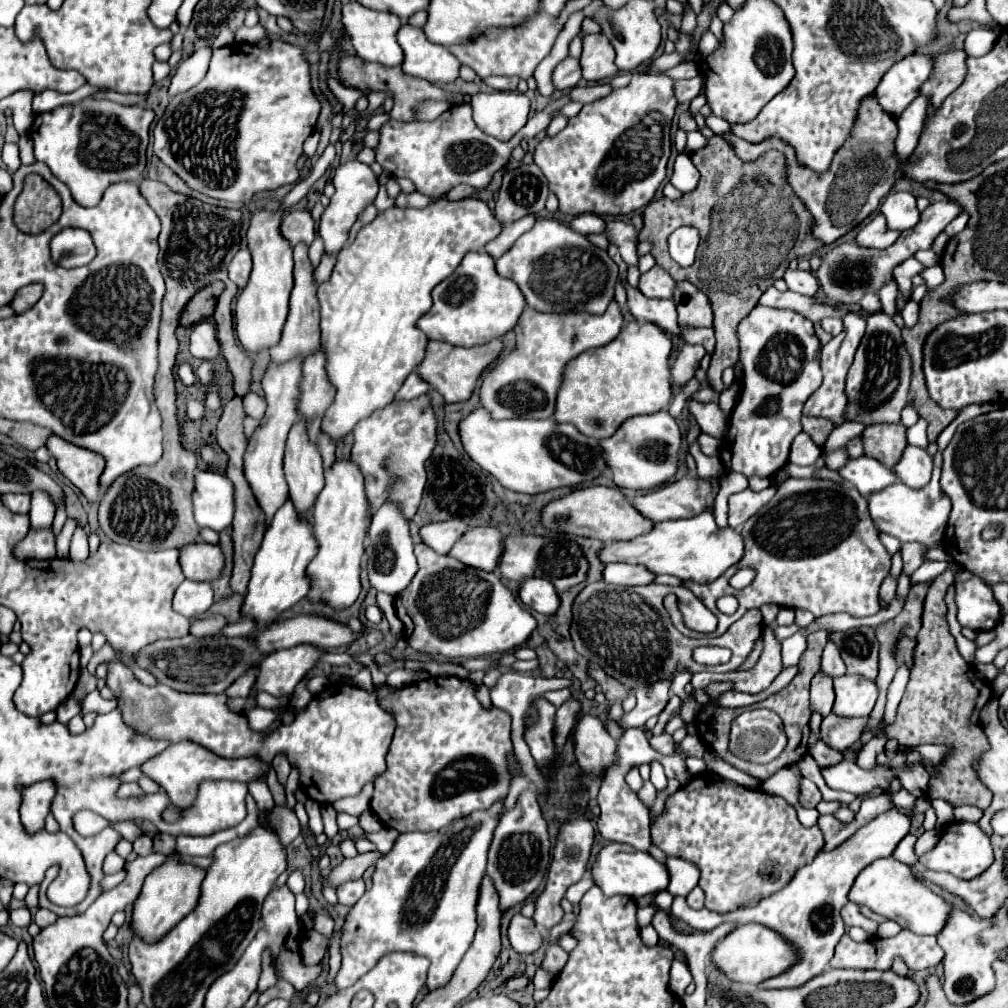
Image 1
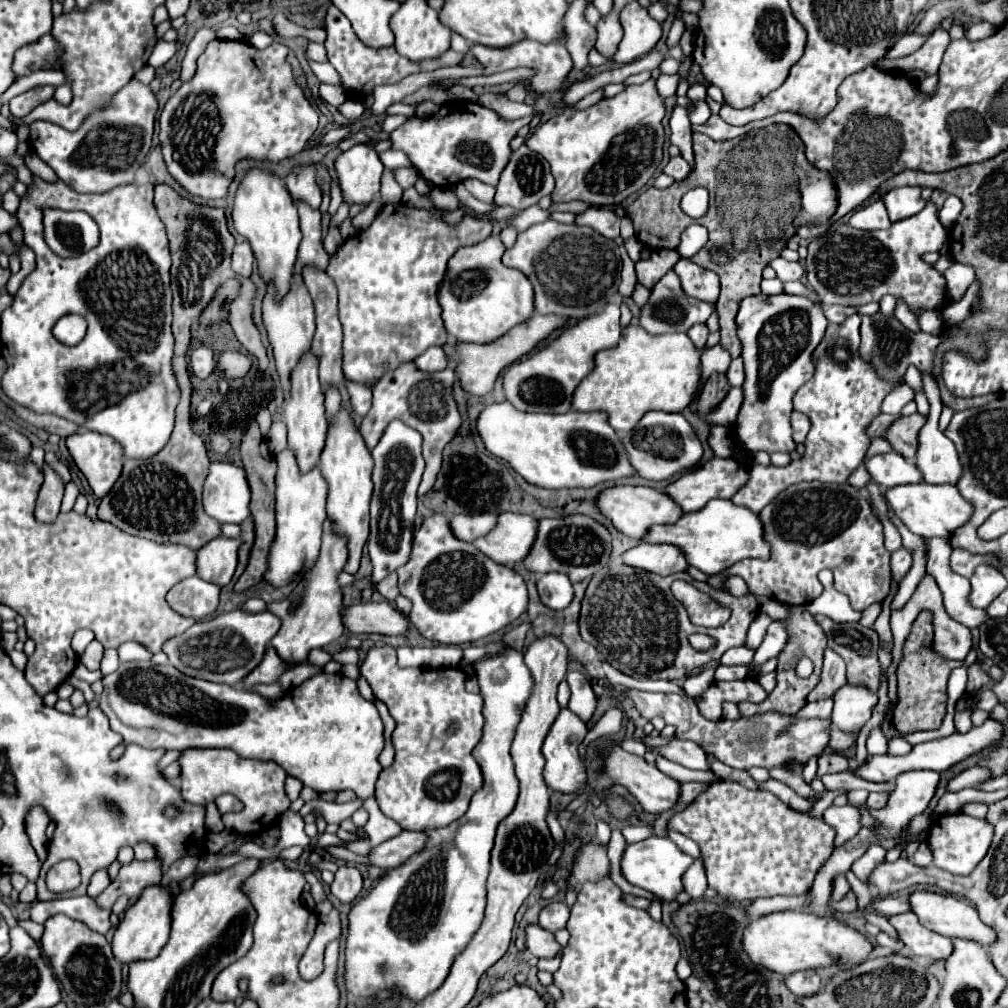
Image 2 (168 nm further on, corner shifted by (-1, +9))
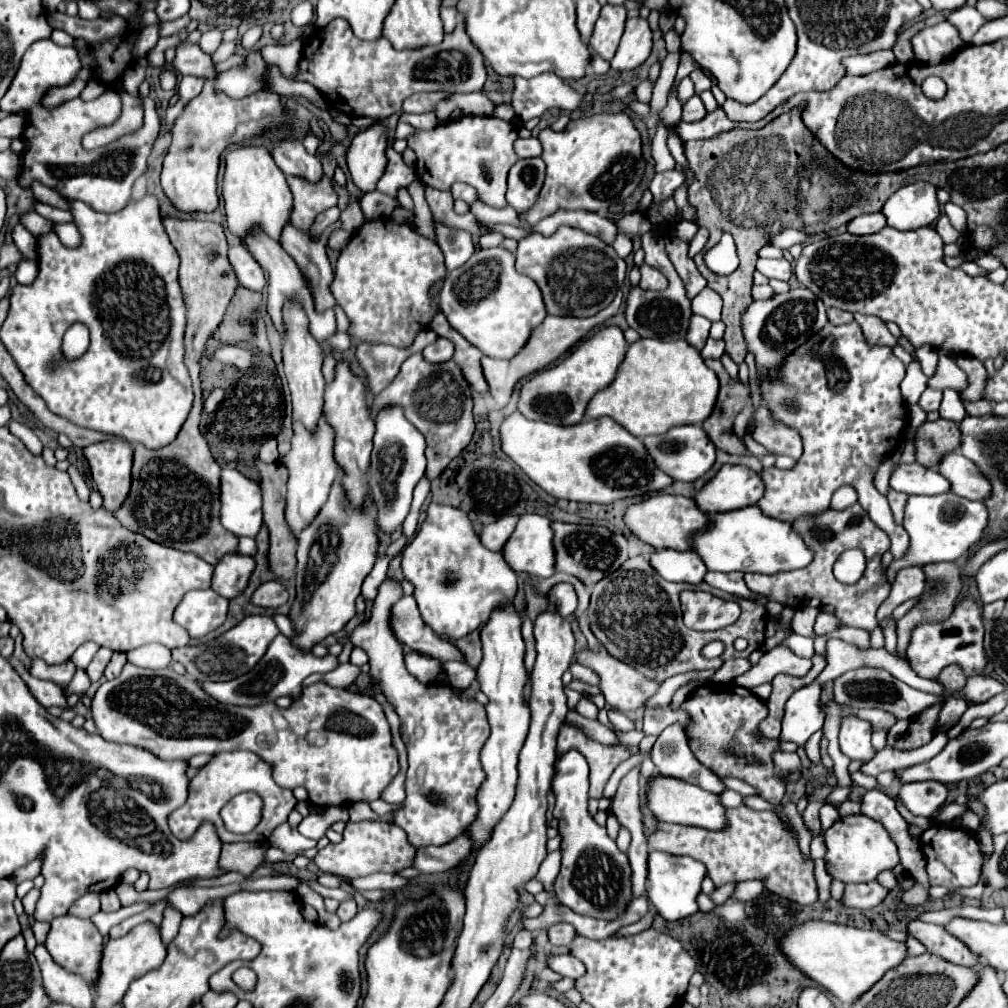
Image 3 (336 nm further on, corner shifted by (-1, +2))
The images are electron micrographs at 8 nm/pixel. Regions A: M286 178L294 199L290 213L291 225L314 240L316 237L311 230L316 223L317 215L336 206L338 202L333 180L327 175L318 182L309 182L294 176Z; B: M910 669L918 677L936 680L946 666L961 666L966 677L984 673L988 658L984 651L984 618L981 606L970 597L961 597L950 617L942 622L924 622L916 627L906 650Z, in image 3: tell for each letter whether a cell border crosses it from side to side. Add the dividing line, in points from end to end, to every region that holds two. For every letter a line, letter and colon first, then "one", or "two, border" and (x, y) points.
A: one
B: one

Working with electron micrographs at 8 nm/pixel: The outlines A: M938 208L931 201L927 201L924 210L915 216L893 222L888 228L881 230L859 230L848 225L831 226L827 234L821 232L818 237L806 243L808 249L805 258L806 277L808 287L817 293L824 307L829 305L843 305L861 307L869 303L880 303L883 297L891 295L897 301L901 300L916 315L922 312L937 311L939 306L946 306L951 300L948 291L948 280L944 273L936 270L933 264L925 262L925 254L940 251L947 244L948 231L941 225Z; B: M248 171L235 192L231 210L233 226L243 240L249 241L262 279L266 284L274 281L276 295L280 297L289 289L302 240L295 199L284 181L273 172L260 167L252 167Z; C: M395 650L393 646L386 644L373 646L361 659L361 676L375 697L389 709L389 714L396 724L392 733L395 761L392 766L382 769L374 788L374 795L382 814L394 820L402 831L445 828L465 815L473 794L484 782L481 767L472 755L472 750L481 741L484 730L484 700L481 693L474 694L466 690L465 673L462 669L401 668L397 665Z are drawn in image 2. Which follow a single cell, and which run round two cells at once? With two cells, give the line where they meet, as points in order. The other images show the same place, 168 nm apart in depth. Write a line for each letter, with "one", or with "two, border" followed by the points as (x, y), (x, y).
A: one
B: one
C: one

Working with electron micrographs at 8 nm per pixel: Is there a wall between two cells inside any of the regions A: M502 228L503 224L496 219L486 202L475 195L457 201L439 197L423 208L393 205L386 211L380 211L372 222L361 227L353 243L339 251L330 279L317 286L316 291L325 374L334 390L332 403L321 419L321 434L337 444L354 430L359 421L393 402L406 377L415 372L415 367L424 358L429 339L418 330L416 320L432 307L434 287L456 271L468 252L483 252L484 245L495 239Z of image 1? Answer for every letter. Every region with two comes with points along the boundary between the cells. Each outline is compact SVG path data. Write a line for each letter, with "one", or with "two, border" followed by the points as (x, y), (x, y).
A: one

